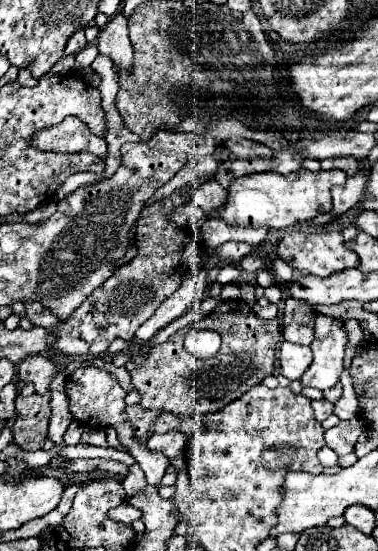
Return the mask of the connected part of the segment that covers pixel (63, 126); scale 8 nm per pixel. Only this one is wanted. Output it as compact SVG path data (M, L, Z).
M70 115L62 123L48 129L40 129L32 135L32 147L38 151L52 153L96 153L100 159L106 159L108 145L104 137L96 137L84 121Z

